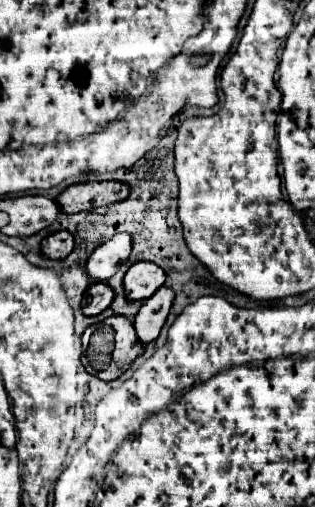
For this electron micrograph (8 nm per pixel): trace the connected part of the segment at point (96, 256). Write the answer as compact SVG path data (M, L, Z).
M128 232L114 234L108 242L100 244L88 258L86 268L90 278L98 282L108 280L128 260L130 252L132 252L132 236Z

